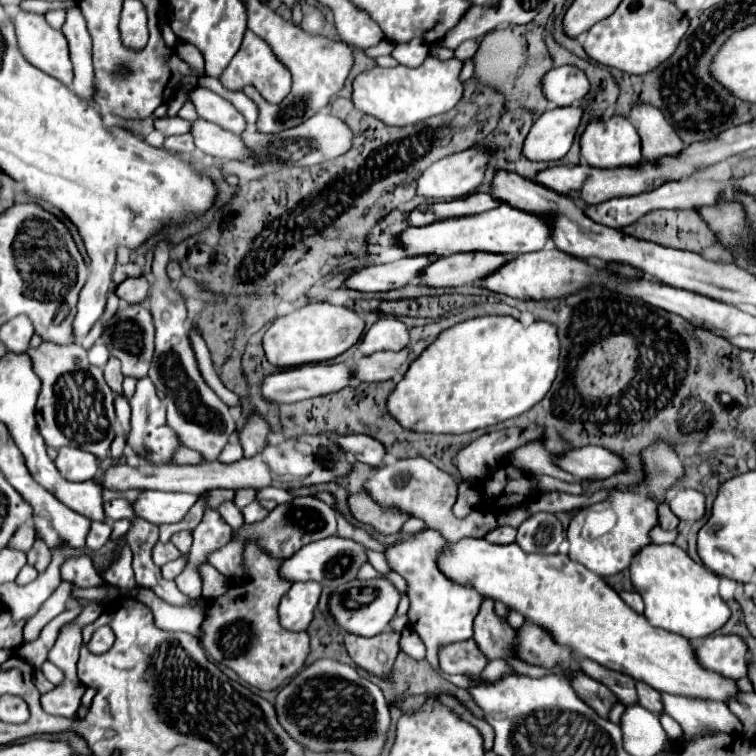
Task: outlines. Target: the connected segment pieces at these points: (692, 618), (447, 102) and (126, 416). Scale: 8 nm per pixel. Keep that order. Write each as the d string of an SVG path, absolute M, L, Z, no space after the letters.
M648 544L640 548L630 562L630 580L644 600L644 616L652 626L676 632L684 638L704 638L722 628L730 618L726 602L718 594L720 576L704 564L694 562L682 548L674 544Z
M426 58L420 68L372 68L366 72L360 72L354 78L354 92L352 102L354 106L372 118L380 118L388 126L410 126L424 118L448 112L458 104L462 98L462 82L458 80L462 62L456 58L450 60L436 60Z
M120 396L116 399L114 405L115 405L116 416L123 430L125 431L125 433L129 433L131 408L128 399L125 396Z

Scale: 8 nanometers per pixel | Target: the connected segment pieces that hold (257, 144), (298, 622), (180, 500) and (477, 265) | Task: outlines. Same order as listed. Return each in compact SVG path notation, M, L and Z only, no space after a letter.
M318 112L306 122L302 122L300 126L294 126L276 134L262 134L258 130L254 132L246 130L240 134L240 138L244 138L246 146L252 146L252 150L256 150L256 158L260 158L260 162L254 162L254 166L278 162L282 166L292 168L292 166L314 166L314 164L320 164L324 160L344 154L352 144L352 130L340 118Z
M296 582L280 602L282 626L308 626L318 604L322 586L316 582Z
M144 490L140 498L134 502L134 512L138 518L144 518L158 526L176 524L184 520L184 516L194 506L194 502L196 502L194 494Z
M472 252L472 254L452 254L448 258L438 258L430 264L420 282L426 286L466 286L480 284L496 266L504 266L508 258L504 254L488 254L488 252Z

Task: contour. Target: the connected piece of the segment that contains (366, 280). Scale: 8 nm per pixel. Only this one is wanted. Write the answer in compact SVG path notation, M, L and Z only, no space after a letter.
M410 256L392 264L366 266L356 270L346 280L346 286L362 290L362 292L384 292L384 290L402 288L414 282L416 274L420 274L420 270L428 266L428 262L432 262L432 258L428 256Z

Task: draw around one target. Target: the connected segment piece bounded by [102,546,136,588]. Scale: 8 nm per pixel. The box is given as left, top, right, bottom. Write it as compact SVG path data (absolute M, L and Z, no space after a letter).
M124 546L120 558L104 572L102 576L108 584L120 586L120 588L136 588L134 570L132 570L132 552L128 546Z

